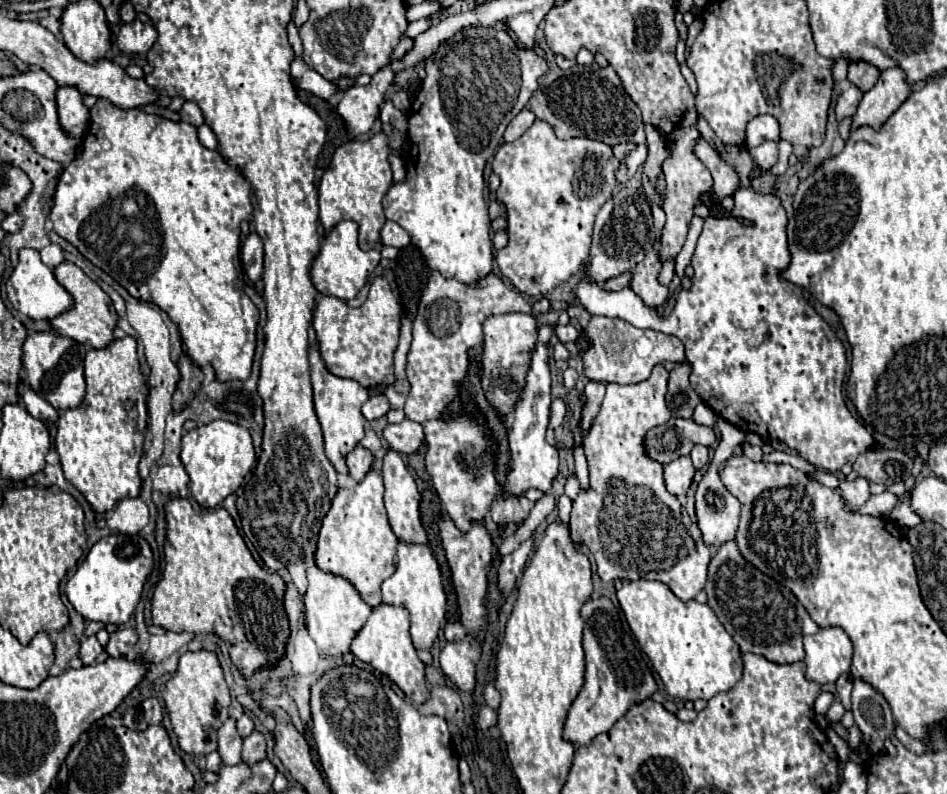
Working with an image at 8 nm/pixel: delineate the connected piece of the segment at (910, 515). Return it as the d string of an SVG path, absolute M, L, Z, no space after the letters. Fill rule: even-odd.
M902 504L900 508L892 510L890 518L892 518L898 526L916 526L916 524L920 524L920 522L922 522L922 520L920 520L920 516L916 516L916 514L910 510L910 506L908 506L908 504Z

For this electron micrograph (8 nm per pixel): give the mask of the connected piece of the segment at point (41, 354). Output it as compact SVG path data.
M36 332L24 340L22 364L26 368L26 380L32 386L32 390L38 392L44 400L48 400L56 410L76 408L82 402L86 390L86 384L82 382L84 360L76 340L64 338L54 332Z

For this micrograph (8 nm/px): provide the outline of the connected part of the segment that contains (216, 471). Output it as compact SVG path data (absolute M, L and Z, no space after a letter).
M214 420L210 424L202 424L182 436L182 452L180 460L190 476L190 494L202 508L216 508L226 496L234 494L244 476L254 468L256 454L252 436L246 428L226 422Z

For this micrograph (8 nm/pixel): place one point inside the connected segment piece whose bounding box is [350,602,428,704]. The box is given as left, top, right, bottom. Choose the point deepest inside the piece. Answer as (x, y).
(384, 642)

